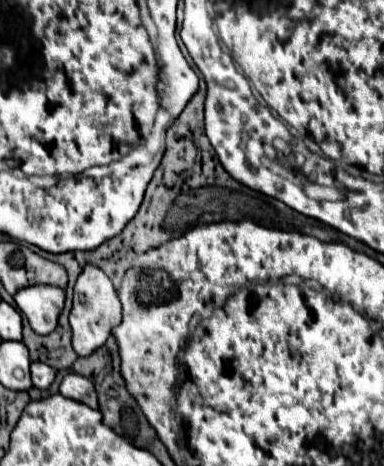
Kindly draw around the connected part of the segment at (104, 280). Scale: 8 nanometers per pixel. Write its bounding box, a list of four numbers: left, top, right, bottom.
[69,266,121,356]

